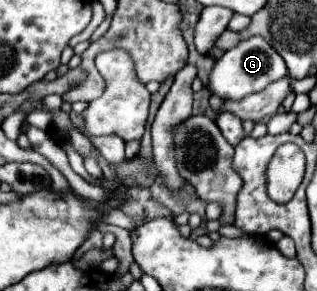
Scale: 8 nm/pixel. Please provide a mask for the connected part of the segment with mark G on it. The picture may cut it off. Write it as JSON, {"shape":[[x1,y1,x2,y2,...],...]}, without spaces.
{"shape":[[252,36,242,40,236,48,222,54,222,58,216,60,210,76,208,76,208,90,210,94,222,98,222,100,240,100,248,94,264,90,268,84,280,80,288,74,288,68,282,60,282,56,266,42,262,36]]}

